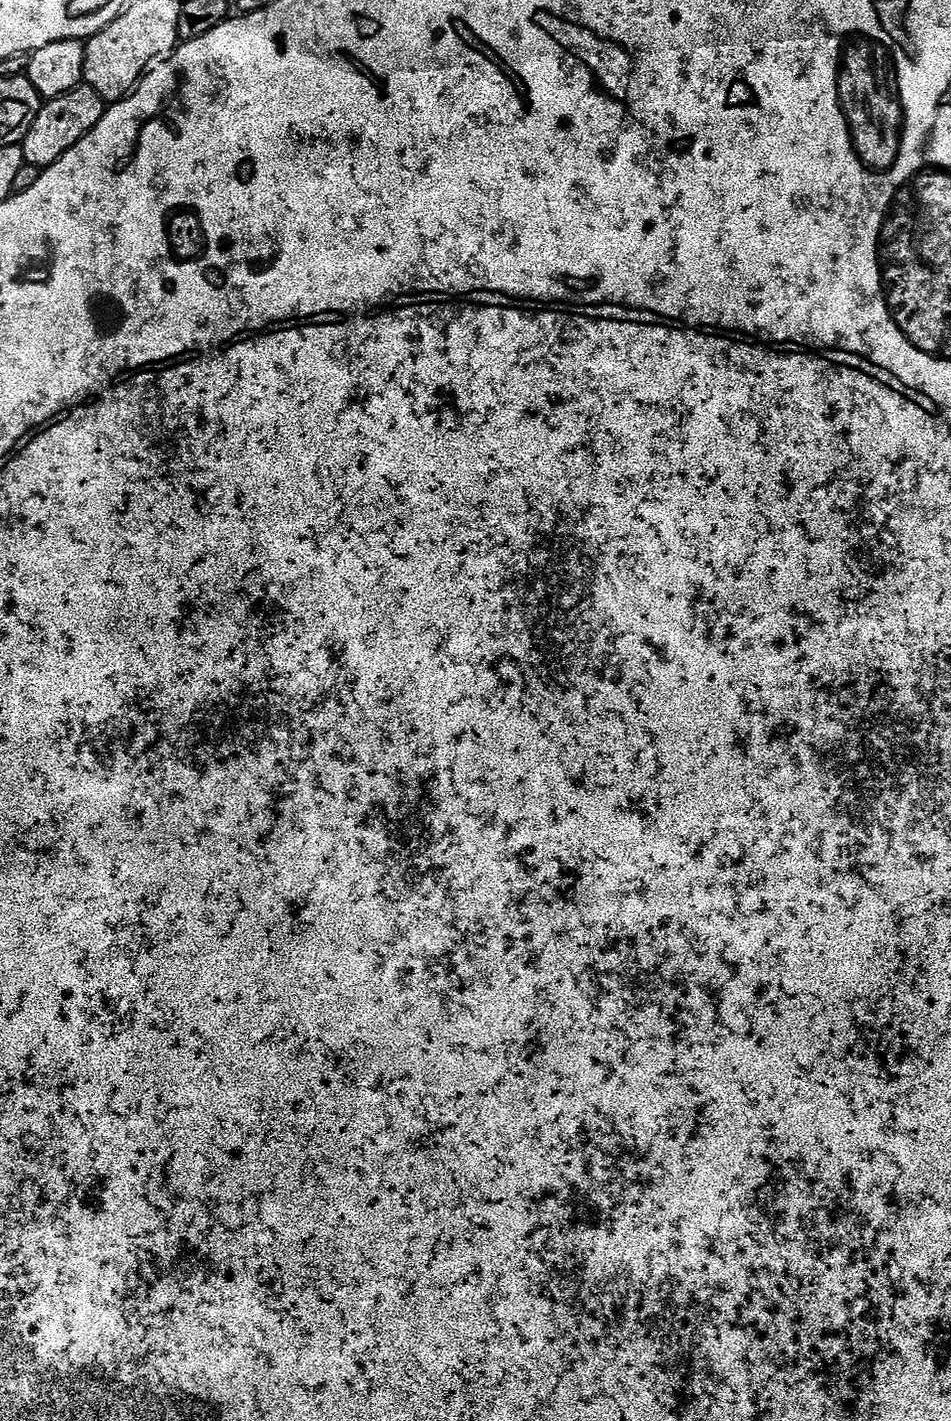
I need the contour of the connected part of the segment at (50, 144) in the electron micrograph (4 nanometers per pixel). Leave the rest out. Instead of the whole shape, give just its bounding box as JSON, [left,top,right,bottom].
[22,83,106,170]

